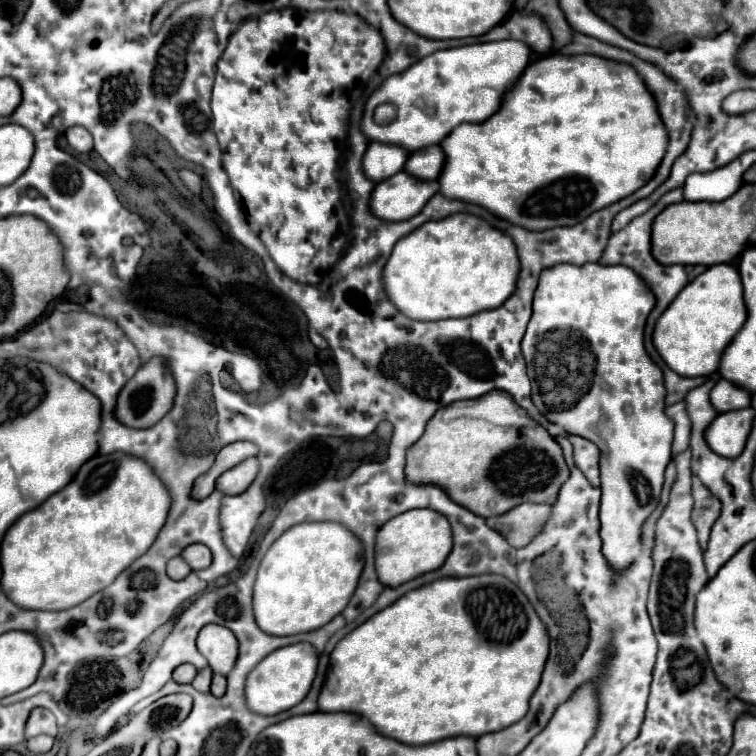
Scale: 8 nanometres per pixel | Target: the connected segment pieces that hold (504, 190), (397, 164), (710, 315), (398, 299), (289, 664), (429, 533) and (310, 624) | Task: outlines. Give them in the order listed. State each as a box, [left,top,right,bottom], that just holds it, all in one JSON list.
[[437,54,667,230],[361,142,407,184],[653,264,747,376],[381,214,519,320],[245,642,317,716],[375,510,451,588],[253,522,363,636]]

